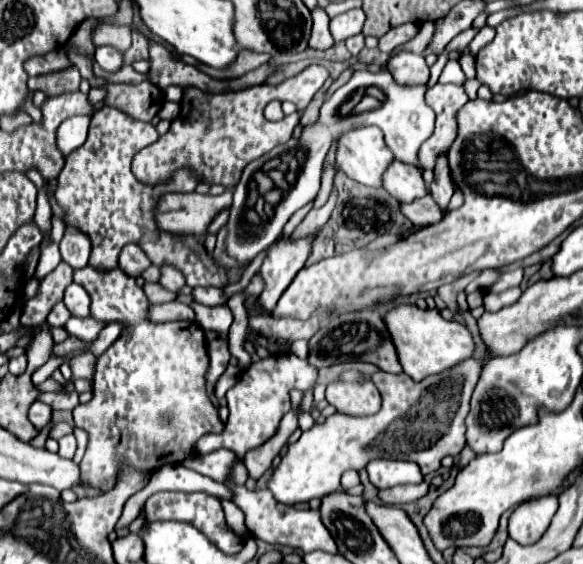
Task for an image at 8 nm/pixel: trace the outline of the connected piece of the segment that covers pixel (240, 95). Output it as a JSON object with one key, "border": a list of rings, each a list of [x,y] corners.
{"border":[[[312,64],[302,72],[306,74],[288,78],[278,86],[260,84],[224,94],[208,94],[198,88],[186,88],[180,102],[180,116],[172,120],[172,126],[164,136],[160,136],[154,144],[136,154],[132,162],[132,172],[142,182],[156,184],[166,182],[168,174],[172,174],[174,170],[188,166],[200,170],[200,174],[204,174],[204,182],[234,186],[240,180],[242,170],[252,160],[286,142],[300,120],[298,114],[292,114],[280,122],[270,122],[264,118],[266,104],[272,100],[290,100],[296,106],[308,106],[312,96],[324,86],[328,78],[328,70],[318,64]]]}

